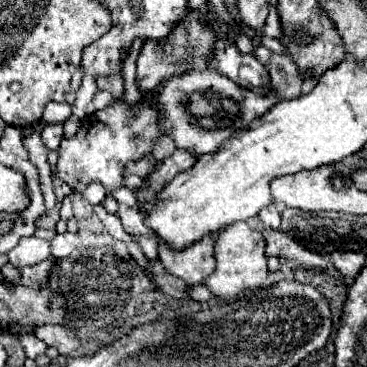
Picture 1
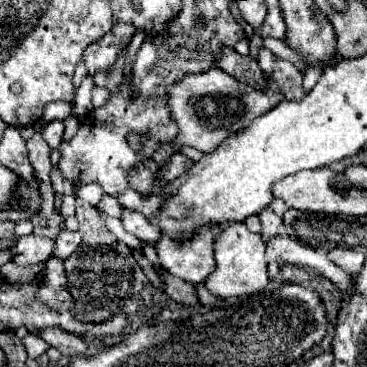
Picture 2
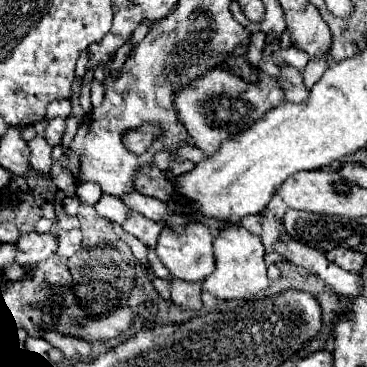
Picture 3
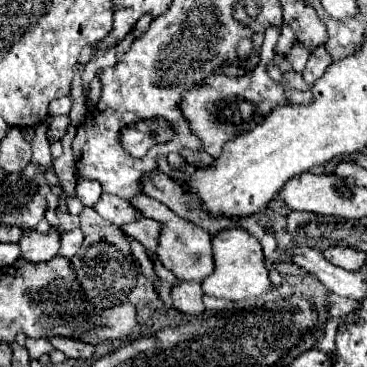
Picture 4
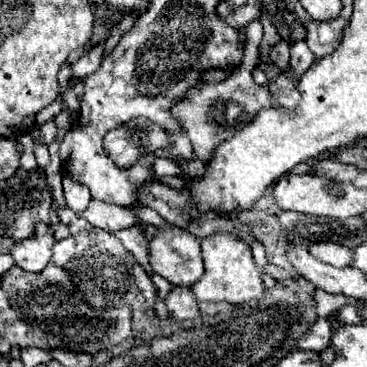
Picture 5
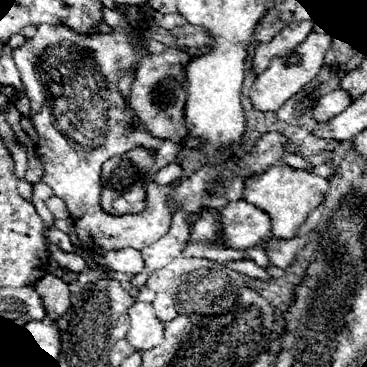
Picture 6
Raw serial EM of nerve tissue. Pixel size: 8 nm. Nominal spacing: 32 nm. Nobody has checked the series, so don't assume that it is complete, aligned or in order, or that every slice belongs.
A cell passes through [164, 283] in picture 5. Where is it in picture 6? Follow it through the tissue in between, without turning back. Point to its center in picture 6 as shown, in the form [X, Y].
[258, 254]

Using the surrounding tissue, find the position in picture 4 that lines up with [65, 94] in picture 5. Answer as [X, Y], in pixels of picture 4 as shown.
[80, 86]

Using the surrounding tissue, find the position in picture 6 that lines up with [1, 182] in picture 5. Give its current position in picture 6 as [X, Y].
[70, 311]

